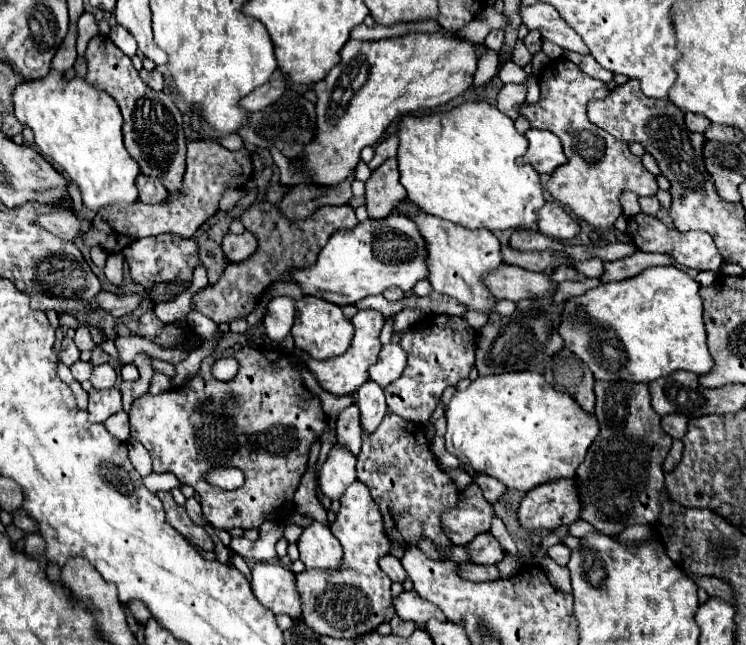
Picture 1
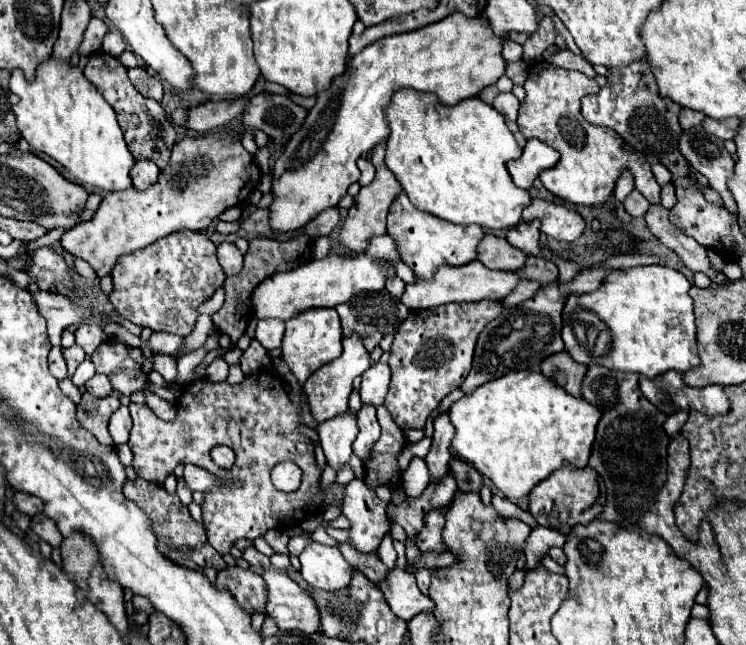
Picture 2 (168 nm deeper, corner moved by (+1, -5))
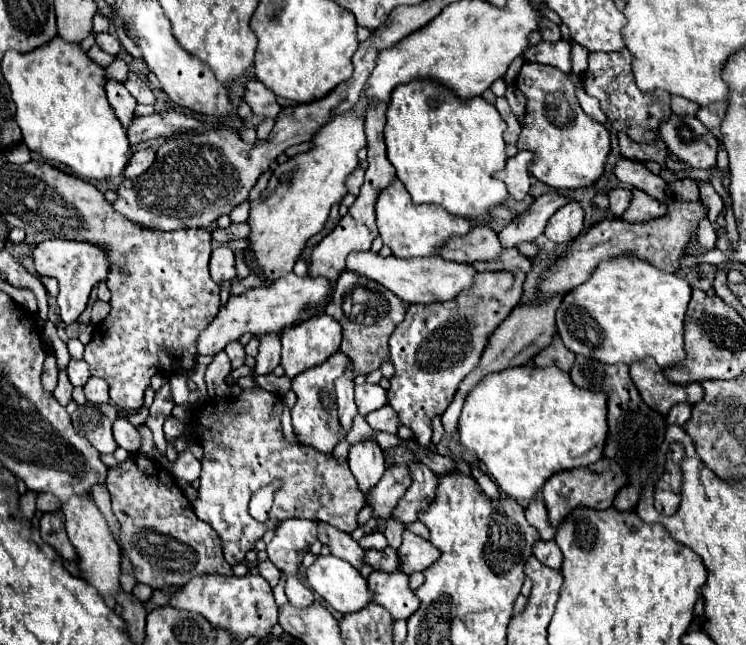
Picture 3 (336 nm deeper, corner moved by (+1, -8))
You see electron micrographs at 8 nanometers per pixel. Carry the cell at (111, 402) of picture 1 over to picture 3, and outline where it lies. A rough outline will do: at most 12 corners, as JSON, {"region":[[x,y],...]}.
{"region":[[83,404],[73,414],[73,428],[101,454],[117,444],[111,426],[117,408]]}

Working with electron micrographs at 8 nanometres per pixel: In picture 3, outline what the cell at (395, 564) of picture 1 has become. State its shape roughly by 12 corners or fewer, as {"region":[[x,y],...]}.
{"region":[[319,522],[319,540],[361,570],[365,550],[349,534]]}

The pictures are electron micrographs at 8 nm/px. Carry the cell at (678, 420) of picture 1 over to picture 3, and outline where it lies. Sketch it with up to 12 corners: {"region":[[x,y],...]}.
{"region":[[675,404],[667,424],[683,426],[691,416],[689,404]]}

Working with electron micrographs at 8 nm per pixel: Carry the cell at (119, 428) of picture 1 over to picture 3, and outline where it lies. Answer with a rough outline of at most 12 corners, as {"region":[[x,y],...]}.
{"region":[[127,418],[113,424],[115,442],[129,454],[141,446],[137,428]]}

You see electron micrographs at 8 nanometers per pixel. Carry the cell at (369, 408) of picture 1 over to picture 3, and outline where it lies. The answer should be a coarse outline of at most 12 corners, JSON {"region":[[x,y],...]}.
{"region":[[365,438],[347,464],[367,494],[385,474],[383,450]]}

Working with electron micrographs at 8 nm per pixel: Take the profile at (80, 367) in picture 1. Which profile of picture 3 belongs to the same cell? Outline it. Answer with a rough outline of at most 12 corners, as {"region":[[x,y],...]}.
{"region":[[71,360],[67,374],[73,386],[83,386],[91,376],[85,360]]}

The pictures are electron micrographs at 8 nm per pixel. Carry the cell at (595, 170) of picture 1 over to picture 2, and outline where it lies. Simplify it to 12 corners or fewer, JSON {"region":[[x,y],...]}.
{"region":[[529,65],[519,131],[561,155],[551,193],[601,205],[621,169],[659,203],[645,155],[583,119],[599,91],[579,71]]}

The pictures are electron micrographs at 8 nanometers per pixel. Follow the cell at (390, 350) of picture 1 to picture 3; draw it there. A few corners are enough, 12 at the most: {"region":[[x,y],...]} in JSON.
{"region":[[357,384],[355,404],[361,416],[387,404],[379,384]]}

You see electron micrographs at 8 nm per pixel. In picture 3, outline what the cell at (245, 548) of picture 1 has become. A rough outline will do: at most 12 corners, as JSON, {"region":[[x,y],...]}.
{"region":[[269,560],[257,562],[257,570],[271,586],[281,572]]}

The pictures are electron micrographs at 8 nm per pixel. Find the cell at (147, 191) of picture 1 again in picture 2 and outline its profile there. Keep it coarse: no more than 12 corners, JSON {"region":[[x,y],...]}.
{"region":[[139,159],[131,169],[135,189],[155,183],[159,167],[153,161]]}

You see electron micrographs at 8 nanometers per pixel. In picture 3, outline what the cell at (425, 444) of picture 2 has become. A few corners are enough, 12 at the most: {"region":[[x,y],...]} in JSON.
{"region":[[390,518],[385,523],[384,535],[388,546],[397,550],[405,527]]}

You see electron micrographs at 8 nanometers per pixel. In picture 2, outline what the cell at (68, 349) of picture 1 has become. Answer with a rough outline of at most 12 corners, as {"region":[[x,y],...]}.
{"region":[[61,347],[49,353],[49,371],[57,381],[65,379],[67,365]]}

